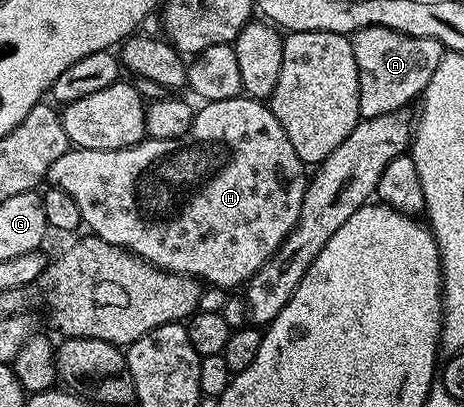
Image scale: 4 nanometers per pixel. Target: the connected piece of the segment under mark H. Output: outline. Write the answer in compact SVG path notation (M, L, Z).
M238 97L235 99L214 99L196 108L193 123L183 133L183 137L174 139L150 139L148 137L140 143L124 147L123 149L70 149L63 153L63 157L55 157L47 176L48 182L63 193L68 193L79 205L82 224L92 234L99 236L111 245L119 245L132 255L145 259L152 267L160 271L170 271L176 275L189 275L193 279L210 287L224 287L237 289L249 282L251 276L273 256L283 245L283 241L295 229L299 221L299 213L303 209L303 197L307 186L307 164L295 153L287 133L283 133L283 125L275 117L272 106L262 100Z

